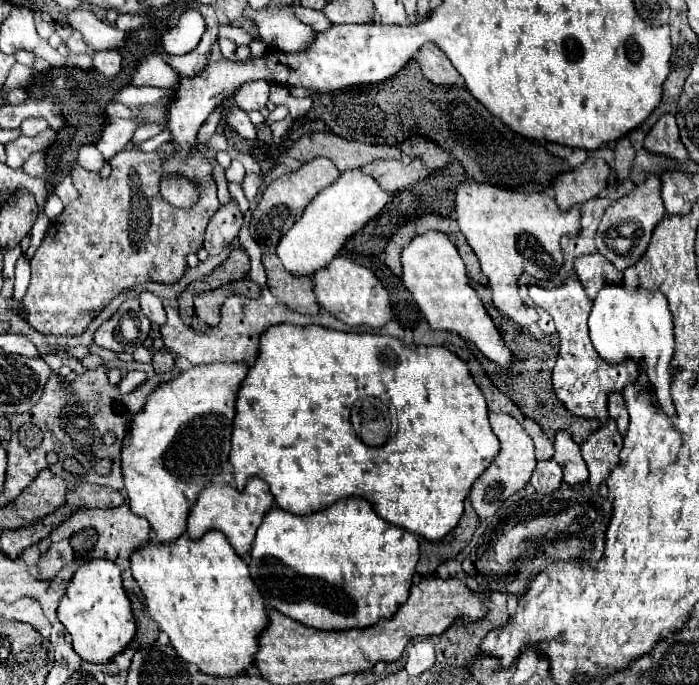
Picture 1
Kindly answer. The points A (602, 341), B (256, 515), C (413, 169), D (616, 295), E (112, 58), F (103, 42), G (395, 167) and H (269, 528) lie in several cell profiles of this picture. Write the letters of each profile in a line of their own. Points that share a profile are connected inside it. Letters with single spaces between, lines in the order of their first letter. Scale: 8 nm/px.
A D
B
C G
E
F
H

